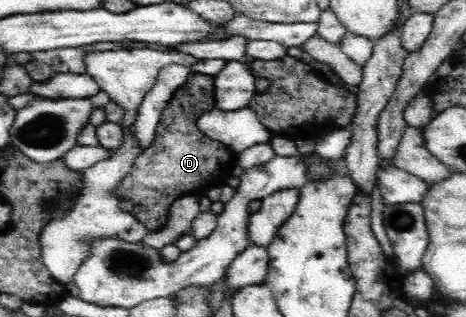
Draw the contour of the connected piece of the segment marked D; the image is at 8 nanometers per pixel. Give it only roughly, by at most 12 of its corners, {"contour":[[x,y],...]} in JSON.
{"contour":[[190,72],[114,196],[149,232],[236,161],[197,119],[213,76]]}

